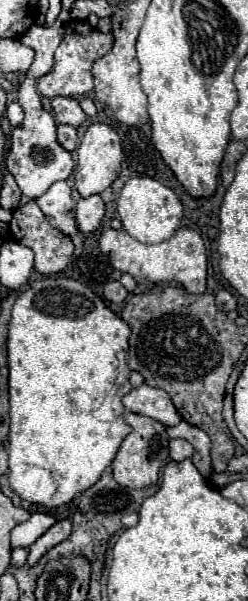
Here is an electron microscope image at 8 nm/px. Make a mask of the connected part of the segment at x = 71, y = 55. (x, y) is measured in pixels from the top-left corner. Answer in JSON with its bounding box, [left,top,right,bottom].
[37,21,113,97]

